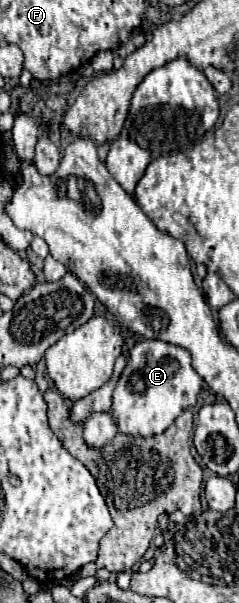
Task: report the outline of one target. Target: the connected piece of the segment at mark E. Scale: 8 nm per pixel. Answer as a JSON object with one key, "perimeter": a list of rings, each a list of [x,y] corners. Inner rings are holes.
{"perimeter":[[[140,340],[130,350],[128,364],[116,382],[110,414],[116,420],[120,434],[134,438],[162,434],[182,410],[196,404],[200,388],[202,378],[192,368],[188,350],[162,340]]]}

